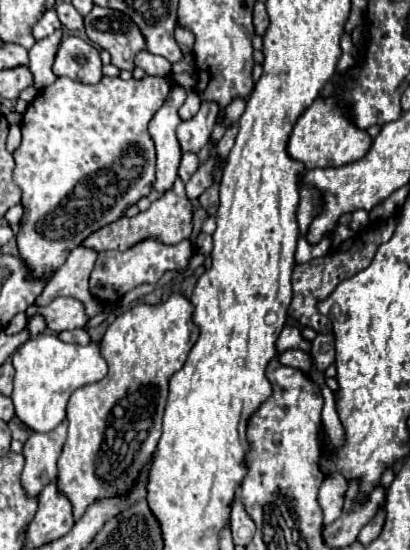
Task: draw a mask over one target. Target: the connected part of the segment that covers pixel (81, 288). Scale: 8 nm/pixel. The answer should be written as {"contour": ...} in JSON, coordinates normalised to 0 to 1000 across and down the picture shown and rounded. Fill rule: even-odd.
{"contour":[[[188,447],[168,462],[163,476],[110,516],[105,531],[85,545],[85,556],[105,560],[139,538],[178,538],[207,553],[207,564],[217,575],[237,575],[246,567],[246,556],[232,553],[227,538],[217,535],[217,498],[227,491],[232,469],[237,469],[237,458]]]}

